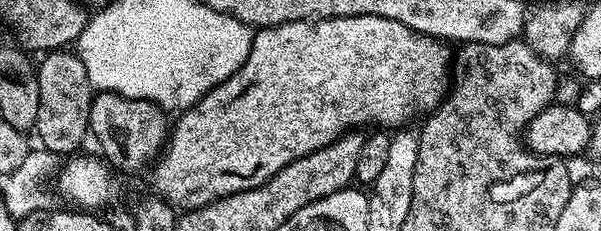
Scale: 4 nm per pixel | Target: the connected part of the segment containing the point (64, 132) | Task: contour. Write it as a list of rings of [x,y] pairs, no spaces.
[[[71,50],[50,51],[37,66],[39,84],[39,109],[34,126],[40,145],[57,156],[76,153],[90,129],[90,114],[94,87],[85,71],[85,64],[78,53]]]

